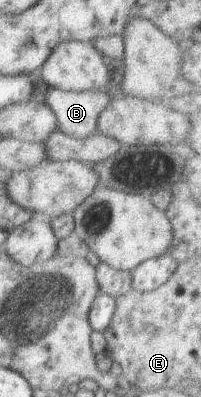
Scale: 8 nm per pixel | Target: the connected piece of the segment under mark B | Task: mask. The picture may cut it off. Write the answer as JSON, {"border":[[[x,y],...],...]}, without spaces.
{"border":[[[50,88],[44,103],[56,116],[57,130],[85,139],[96,130],[98,116],[109,104],[109,98],[105,90],[69,92]]]}

